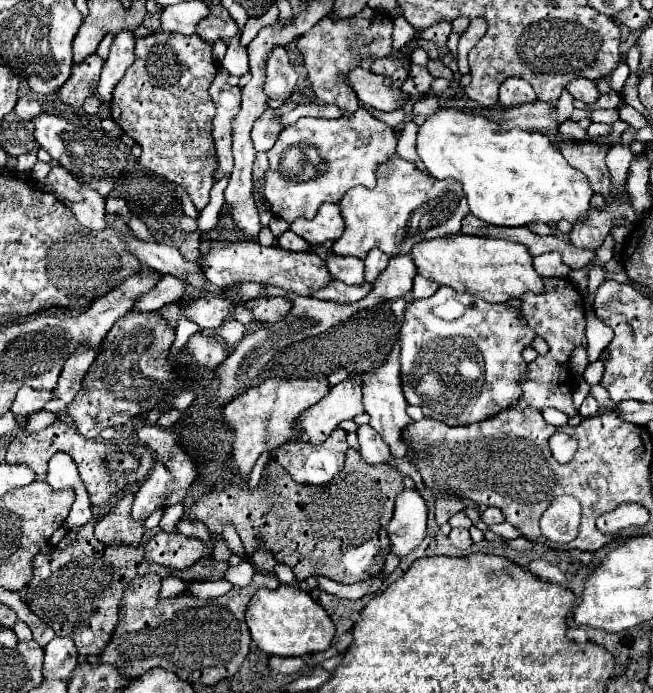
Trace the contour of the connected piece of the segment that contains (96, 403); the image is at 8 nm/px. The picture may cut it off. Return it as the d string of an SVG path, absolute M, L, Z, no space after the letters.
M126 313L120 321L116 321L114 327L108 331L102 349L96 355L96 361L92 361L92 369L88 369L88 373L84 375L82 391L76 393L74 401L66 409L66 413L74 419L78 433L88 439L96 439L100 431L104 431L106 427L124 425L132 417L152 411L154 407L168 401L178 387L190 385L190 381L186 383L186 379L182 379L182 375L174 371L174 367L166 359L172 341L174 341L174 329L170 329L156 313Z

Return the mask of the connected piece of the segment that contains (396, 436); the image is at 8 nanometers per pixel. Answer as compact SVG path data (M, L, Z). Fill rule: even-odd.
M396 339L392 351L386 355L384 363L372 371L354 371L354 373L346 373L346 371L335 371L328 376L328 385L334 387L340 381L346 381L350 377L358 377L362 381L362 393L364 393L364 411L370 415L370 425L382 435L382 439L386 441L386 445L390 447L392 457L406 457L408 447L402 443L402 429L410 423L410 417L406 415L406 397L402 391L402 381L400 381L400 339Z

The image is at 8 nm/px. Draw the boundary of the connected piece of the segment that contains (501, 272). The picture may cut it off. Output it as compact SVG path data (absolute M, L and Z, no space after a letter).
M458 233L452 237L420 241L412 247L410 255L422 277L458 289L460 293L476 295L488 303L506 303L520 299L528 291L544 291L544 279L536 273L530 251L520 243Z

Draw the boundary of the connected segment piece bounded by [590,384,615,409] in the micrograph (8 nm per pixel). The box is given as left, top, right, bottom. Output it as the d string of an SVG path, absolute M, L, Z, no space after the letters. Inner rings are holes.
M600 384L593 385L590 388L590 395L594 397L601 406L608 406L611 409L615 408L615 403L609 398L608 392Z

